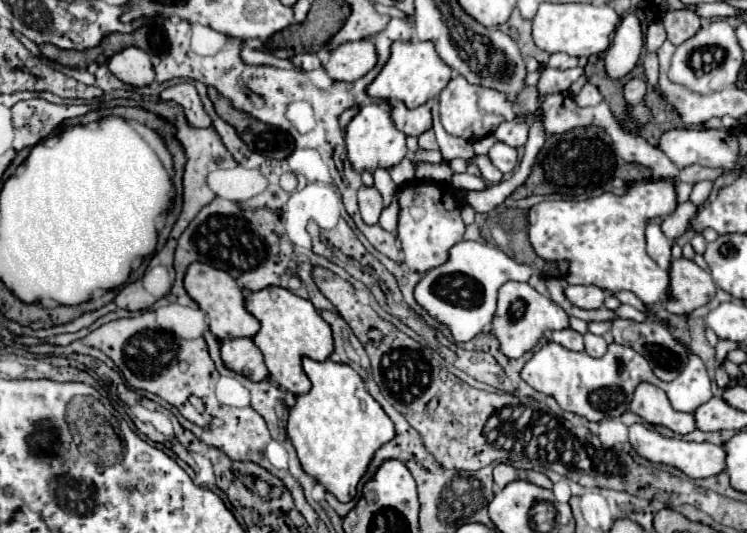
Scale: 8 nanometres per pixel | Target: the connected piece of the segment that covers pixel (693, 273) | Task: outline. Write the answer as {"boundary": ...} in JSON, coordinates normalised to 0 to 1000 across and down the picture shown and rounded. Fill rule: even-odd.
{"boundary":[[[901,486],[896,501],[896,557],[890,580],[904,591],[922,591],[928,580],[949,568],[960,538],[949,516],[922,486]]]}

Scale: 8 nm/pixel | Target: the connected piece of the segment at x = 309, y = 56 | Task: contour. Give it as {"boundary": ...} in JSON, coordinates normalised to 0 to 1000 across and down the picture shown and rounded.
{"boundary":[[[400,99],[400,103],[395,103],[390,114],[392,114],[392,122],[395,122],[400,133],[422,133],[422,129],[430,126],[427,107],[419,103],[419,99]]]}

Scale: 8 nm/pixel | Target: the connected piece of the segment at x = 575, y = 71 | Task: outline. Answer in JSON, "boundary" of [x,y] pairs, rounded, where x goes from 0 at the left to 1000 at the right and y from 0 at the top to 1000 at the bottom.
{"boundary":[[[767,126],[767,129],[756,129],[756,133],[746,133],[746,129],[730,129],[722,156],[719,156],[719,174],[722,174],[722,189],[730,189],[732,178],[743,178],[743,174],[756,174],[762,167],[762,159],[778,144],[783,137],[780,126]]]}

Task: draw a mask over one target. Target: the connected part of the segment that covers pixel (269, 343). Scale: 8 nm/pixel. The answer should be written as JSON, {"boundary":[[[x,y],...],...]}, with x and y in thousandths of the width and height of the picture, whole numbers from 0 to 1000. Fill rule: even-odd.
{"boundary":[[[355,538],[339,546],[328,557],[328,580],[349,606],[347,625],[339,632],[339,644],[349,655],[360,707],[373,719],[382,734],[392,741],[406,741],[416,730],[416,719],[403,689],[403,670],[435,677],[446,659],[446,636],[440,610],[430,598],[416,565],[398,557],[379,538]]]}

